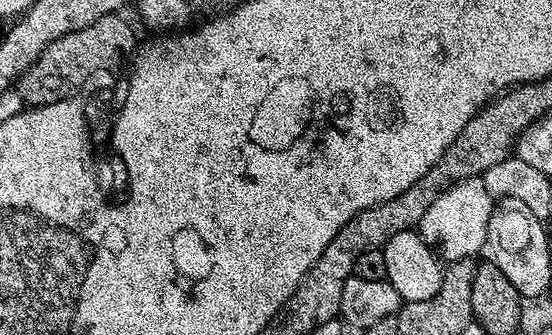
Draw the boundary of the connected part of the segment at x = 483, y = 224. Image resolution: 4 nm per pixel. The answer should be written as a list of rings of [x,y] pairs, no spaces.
[[[483,177],[467,178],[456,182],[430,208],[426,208],[426,216],[422,216],[418,234],[424,237],[428,246],[433,246],[444,257],[445,263],[457,262],[463,258],[475,259],[476,253],[483,251],[488,244],[488,225],[494,209],[494,200],[490,192],[486,192]]]

